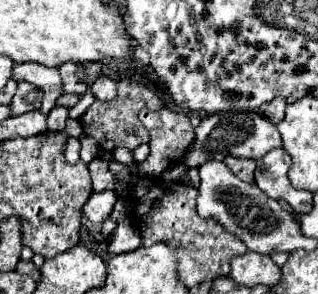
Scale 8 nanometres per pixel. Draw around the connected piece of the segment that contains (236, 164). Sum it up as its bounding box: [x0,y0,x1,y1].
[226,156,256,182]

